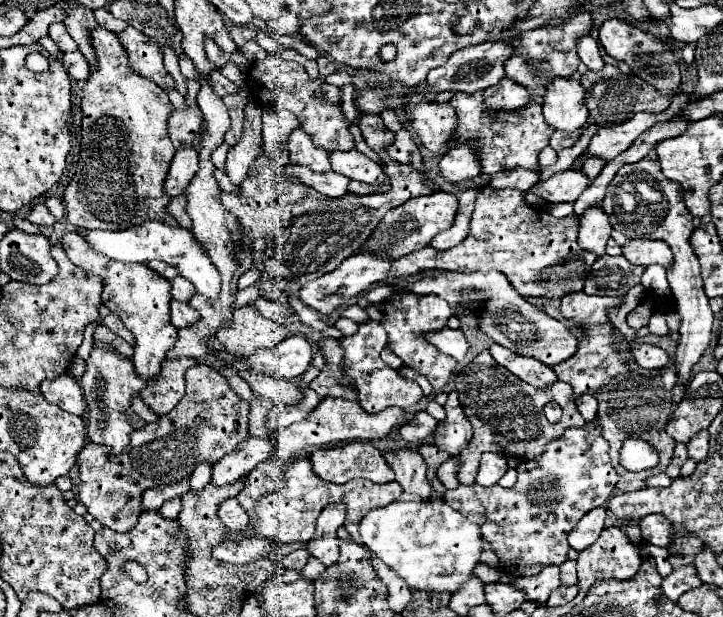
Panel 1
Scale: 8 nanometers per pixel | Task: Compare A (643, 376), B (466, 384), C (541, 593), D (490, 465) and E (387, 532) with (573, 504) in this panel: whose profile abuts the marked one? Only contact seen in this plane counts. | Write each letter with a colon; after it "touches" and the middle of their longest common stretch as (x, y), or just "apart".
A: touches (608, 452)
B: touches (552, 440)
C: touches (538, 572)
D: touches (485, 486)
E: touches (464, 515)

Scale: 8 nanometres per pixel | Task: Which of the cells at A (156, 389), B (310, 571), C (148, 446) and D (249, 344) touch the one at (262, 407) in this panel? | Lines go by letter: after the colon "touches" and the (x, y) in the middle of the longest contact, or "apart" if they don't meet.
A: apart
B: apart
C: touches (248, 419)
D: apart

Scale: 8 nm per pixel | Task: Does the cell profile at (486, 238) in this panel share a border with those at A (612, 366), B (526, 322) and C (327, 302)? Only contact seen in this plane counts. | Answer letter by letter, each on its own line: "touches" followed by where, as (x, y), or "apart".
A: touches (569, 293)
B: touches (467, 273)
C: touches (388, 270)

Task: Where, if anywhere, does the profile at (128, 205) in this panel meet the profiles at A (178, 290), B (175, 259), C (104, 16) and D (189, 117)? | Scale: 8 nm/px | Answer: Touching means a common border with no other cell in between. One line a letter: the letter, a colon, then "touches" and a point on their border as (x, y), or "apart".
A: apart
B: touches (160, 220)
C: touches (107, 29)
D: touches (167, 131)

